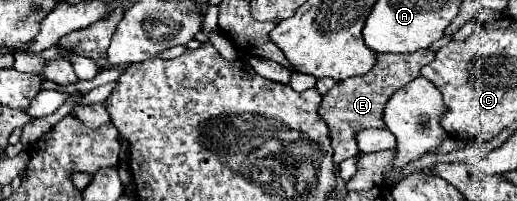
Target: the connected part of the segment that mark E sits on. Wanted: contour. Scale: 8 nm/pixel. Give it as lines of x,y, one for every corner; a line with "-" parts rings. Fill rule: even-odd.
422,49
406,55
378,55
376,65
366,73
358,77
348,77
344,81
338,81
326,95
320,107
320,115
326,119
330,133
332,133
332,147
334,147
334,161
340,163
348,157
358,155
358,143
356,135
362,129
382,129
384,127
384,105
396,93
400,87
404,87
408,81
420,77
420,69
434,59
434,51

